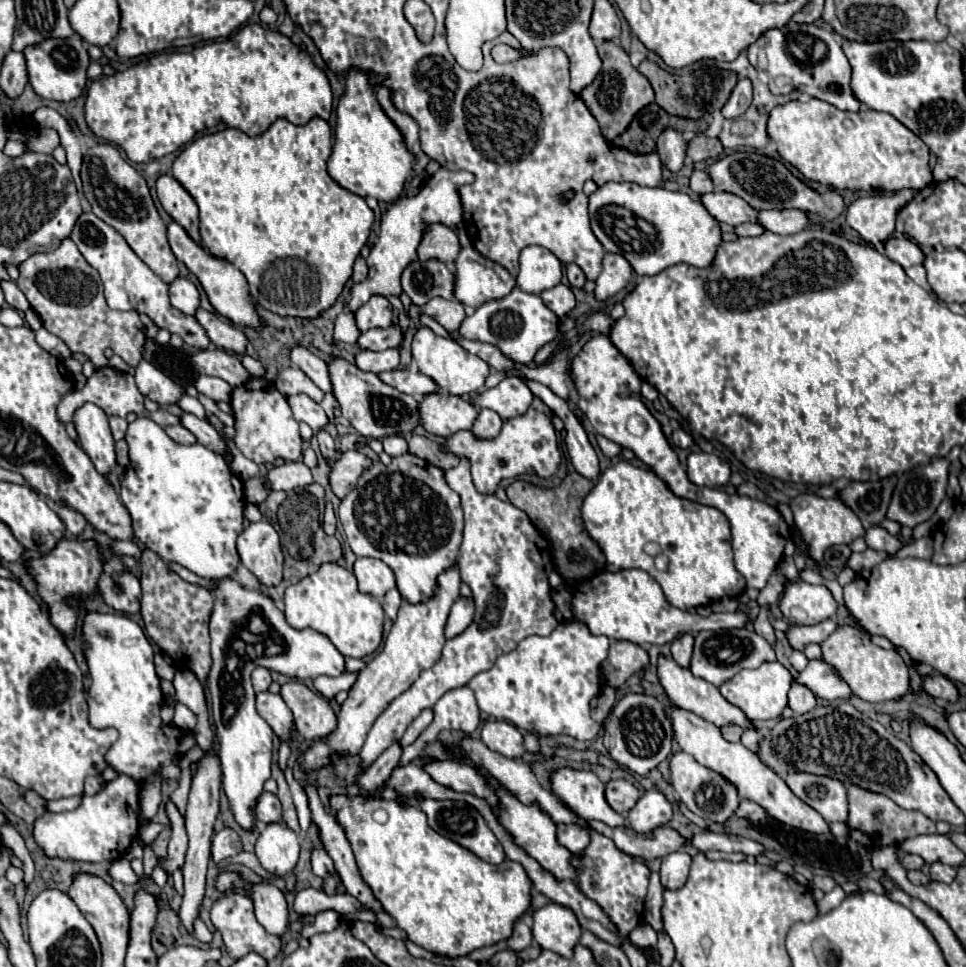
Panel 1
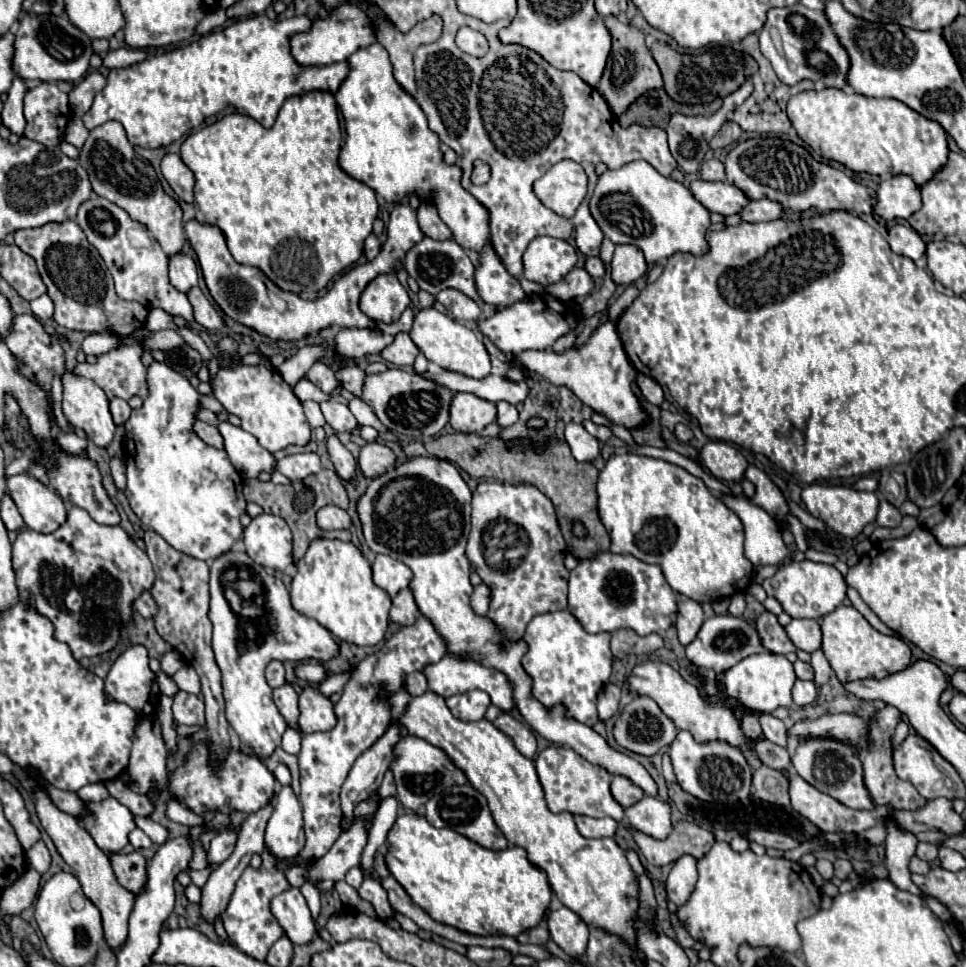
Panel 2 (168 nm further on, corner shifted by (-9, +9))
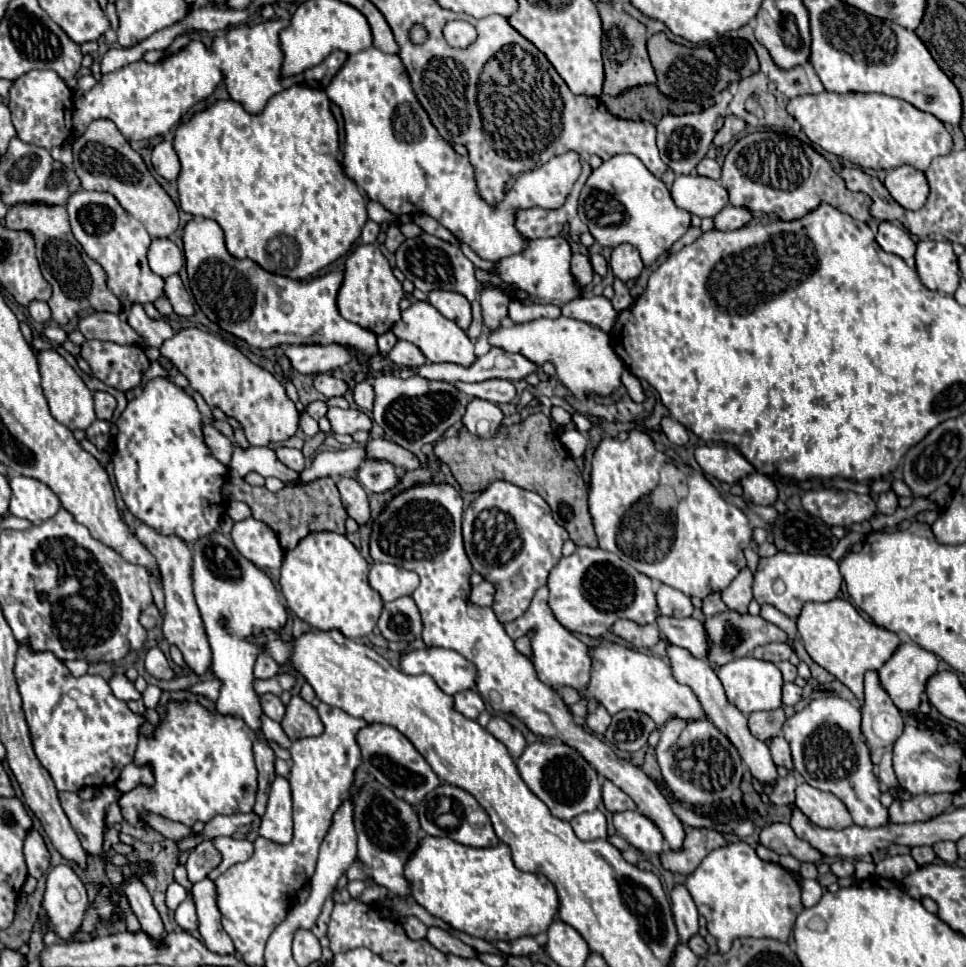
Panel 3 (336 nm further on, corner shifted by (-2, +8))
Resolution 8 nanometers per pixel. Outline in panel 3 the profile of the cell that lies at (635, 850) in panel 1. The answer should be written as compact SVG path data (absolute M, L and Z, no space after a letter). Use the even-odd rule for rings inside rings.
M690 829L684 839L684 849L682 851L672 851L666 849L660 855L660 863L664 869L682 873L682 875L692 875L700 861L714 849L728 845L722 833L712 831L712 829Z

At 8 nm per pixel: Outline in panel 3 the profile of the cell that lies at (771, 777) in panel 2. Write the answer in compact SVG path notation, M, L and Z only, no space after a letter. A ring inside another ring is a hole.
M788 773L788 777L778 779L778 783L774 787L764 787L764 791L768 793L768 797L774 805L792 805L796 799L796 795L794 795L796 785L798 783L796 783L794 775Z

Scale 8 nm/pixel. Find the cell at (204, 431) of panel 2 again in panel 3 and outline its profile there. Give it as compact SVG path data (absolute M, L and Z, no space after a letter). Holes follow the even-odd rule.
M204 425L202 431L204 431L204 441L206 441L206 445L210 447L212 455L214 455L220 463L228 465L230 459L232 459L232 451L234 451L232 441L230 441L228 437L224 437L224 435L222 435L218 429L214 429L212 425Z

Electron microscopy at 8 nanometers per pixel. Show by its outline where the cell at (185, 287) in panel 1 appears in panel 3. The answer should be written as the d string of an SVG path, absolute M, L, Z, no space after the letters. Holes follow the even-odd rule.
M152 237L152 243L148 247L148 265L150 269L160 275L160 277L168 277L174 275L182 269L184 261L182 261L182 253L180 249L170 241L170 239L158 239Z

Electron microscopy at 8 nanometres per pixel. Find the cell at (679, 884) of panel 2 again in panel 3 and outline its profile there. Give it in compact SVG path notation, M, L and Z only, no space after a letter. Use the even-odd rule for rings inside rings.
M684 885L672 889L672 911L678 925L678 933L682 943L688 943L694 935L698 935L698 909Z

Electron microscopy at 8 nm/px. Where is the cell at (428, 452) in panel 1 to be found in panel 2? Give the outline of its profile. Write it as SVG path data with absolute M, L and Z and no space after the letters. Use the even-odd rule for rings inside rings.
M457 432L457 434L443 434L435 440L427 440L425 450L431 456L461 466L465 472L469 472L475 478L499 478L509 484L531 484L539 488L553 502L567 548L577 560L585 560L587 556L597 556L599 552L609 550L611 540L597 514L595 482L599 470L591 462L577 462L565 442L553 440L553 444L545 450L545 454L535 454L535 452L507 450L499 438L481 438L477 434Z

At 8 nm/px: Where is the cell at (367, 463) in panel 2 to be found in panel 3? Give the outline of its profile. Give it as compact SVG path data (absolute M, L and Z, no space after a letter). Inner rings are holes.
M370 439L366 447L368 447L368 457L372 457L372 459L386 459L386 461L394 463L396 467L406 467L406 469L420 467L418 457L412 451L404 449L402 445L396 445L394 441Z

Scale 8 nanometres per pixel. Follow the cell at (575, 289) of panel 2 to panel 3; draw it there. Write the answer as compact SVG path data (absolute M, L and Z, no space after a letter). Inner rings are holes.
M582 253L572 255L572 273L574 273L578 285L588 287L592 283L592 275L594 275L592 265L590 265L590 257L582 255Z

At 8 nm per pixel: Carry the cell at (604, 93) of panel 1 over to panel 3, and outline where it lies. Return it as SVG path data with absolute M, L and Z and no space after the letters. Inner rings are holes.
M596 3L604 27L604 37L602 37L602 57L604 57L604 71L606 71L606 81L604 81L604 93L608 95L620 95L622 91L644 85L644 83L656 83L654 69L650 65L648 53L646 53L646 27L630 17L624 9L612 5L612 3Z

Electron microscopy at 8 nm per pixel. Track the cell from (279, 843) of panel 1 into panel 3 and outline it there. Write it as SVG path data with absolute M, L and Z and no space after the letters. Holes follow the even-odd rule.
M276 777L270 787L266 813L262 817L262 825L258 833L276 843L290 843L292 829L294 829L294 823L292 823L290 783L286 777Z

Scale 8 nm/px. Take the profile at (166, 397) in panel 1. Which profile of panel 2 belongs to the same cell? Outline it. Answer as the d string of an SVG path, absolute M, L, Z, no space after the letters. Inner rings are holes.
M153 362L147 368L147 384L147 400L139 410L133 410L131 418L125 424L127 442L133 444L133 448L127 448L129 458L125 496L141 524L163 536L175 550L199 560L215 560L231 552L233 544L243 538L243 526L239 522L247 508L247 502L243 498L243 478L229 462L225 450L205 444L191 430L195 422L195 410L199 408L199 392L185 376L163 362Z

